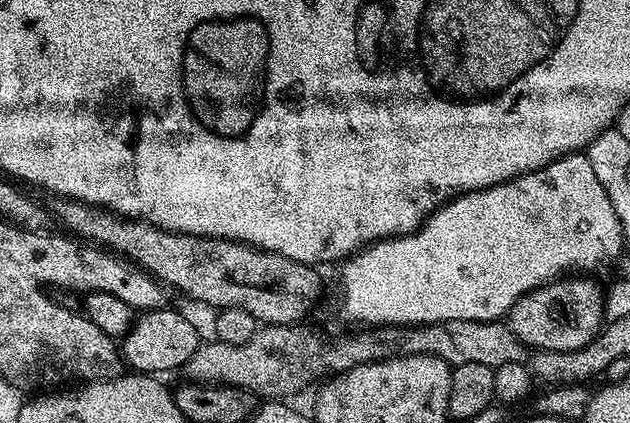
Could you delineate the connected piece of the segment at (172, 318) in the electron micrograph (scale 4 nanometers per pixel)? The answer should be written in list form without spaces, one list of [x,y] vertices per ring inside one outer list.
[[[162,308],[146,310],[129,327],[124,338],[119,342],[119,353],[126,363],[129,362],[134,371],[144,375],[161,376],[164,370],[180,371],[195,356],[195,352],[203,345],[203,337],[193,327],[189,318],[184,318],[177,310]]]

